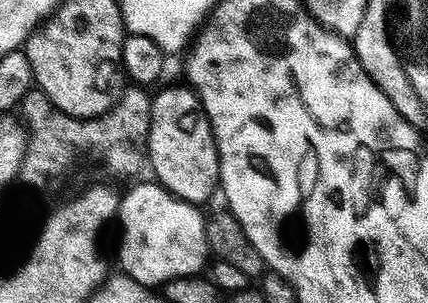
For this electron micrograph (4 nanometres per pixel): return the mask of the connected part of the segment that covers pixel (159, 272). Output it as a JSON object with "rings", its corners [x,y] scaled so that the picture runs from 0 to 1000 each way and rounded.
{"rings":[[[367,601],[322,607],[292,637],[283,637],[276,667],[271,739],[285,749],[285,782],[276,792],[276,858],[285,868],[283,894],[308,914],[318,931],[343,944],[386,944],[402,917],[423,911],[465,908],[484,881],[481,845],[481,713],[470,700],[465,677],[442,673],[404,647],[390,620]]]}

